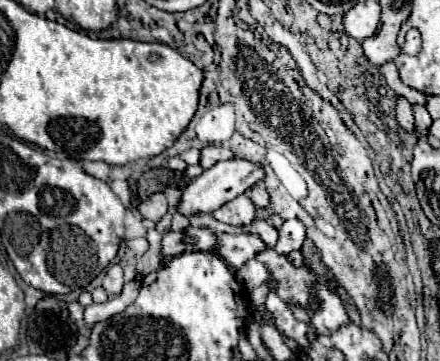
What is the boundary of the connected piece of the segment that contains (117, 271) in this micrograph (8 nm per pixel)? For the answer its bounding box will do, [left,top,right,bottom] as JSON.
[103,264,123,296]

